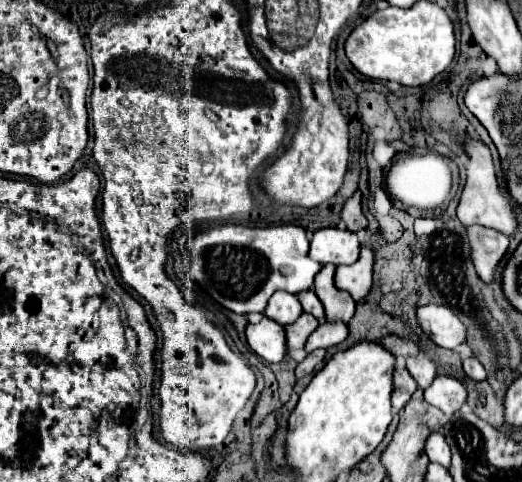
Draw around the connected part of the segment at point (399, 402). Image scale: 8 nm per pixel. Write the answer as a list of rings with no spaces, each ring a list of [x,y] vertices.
[[[399,357],[397,359],[397,371],[393,373],[393,395],[391,395],[393,411],[399,411],[411,399],[411,395],[415,391],[417,391],[417,383],[409,375],[409,371],[405,369],[405,359]]]

